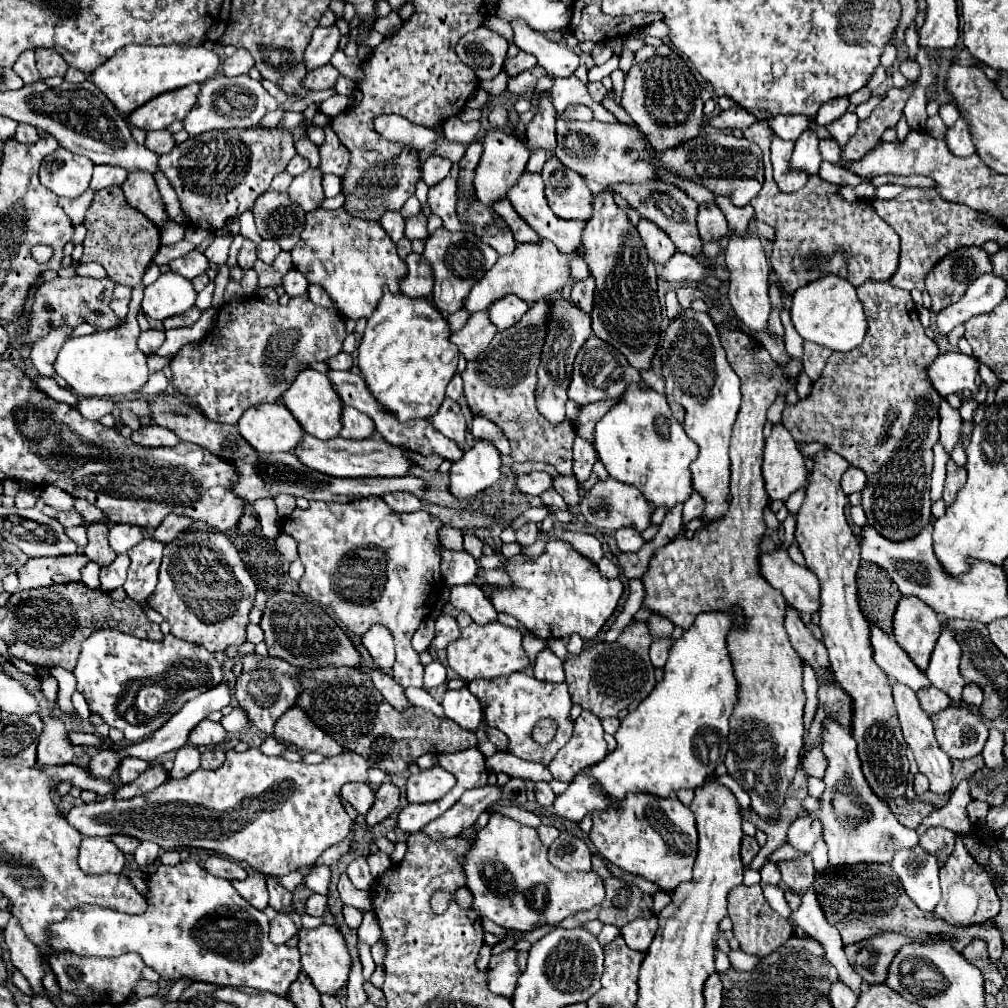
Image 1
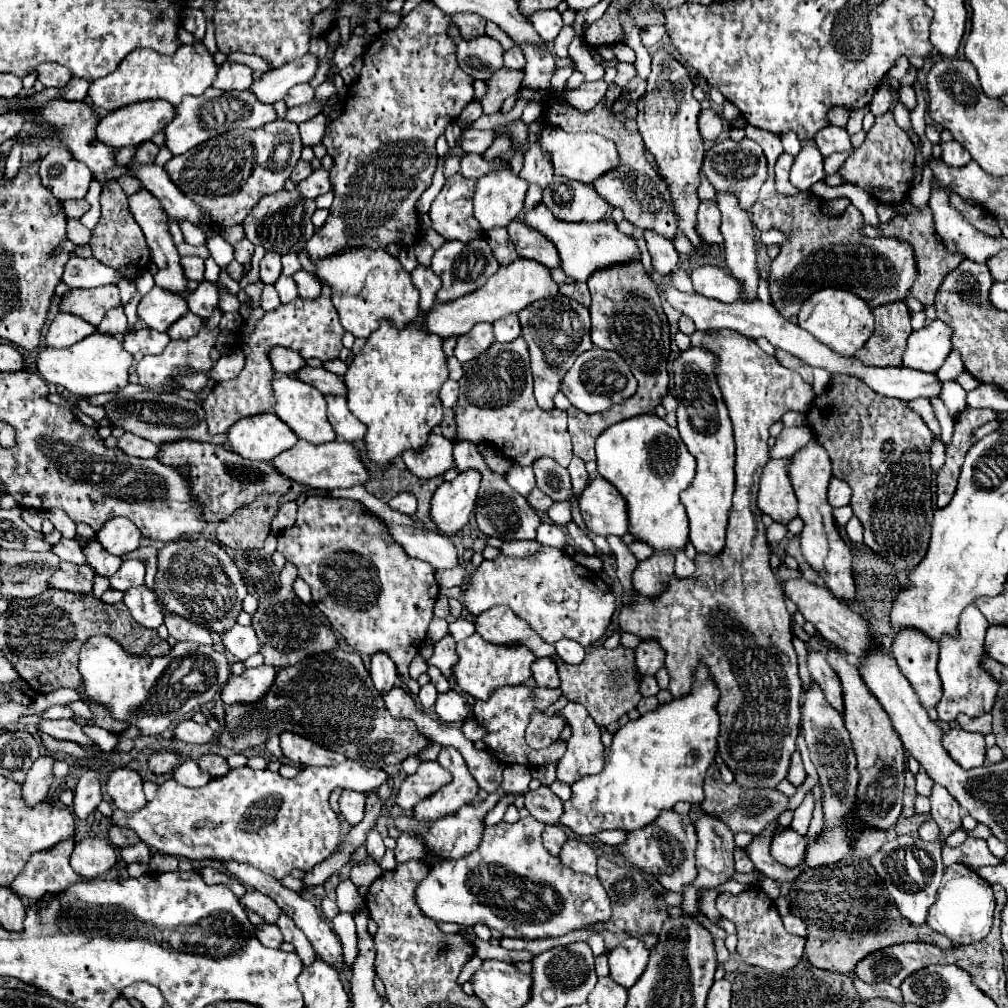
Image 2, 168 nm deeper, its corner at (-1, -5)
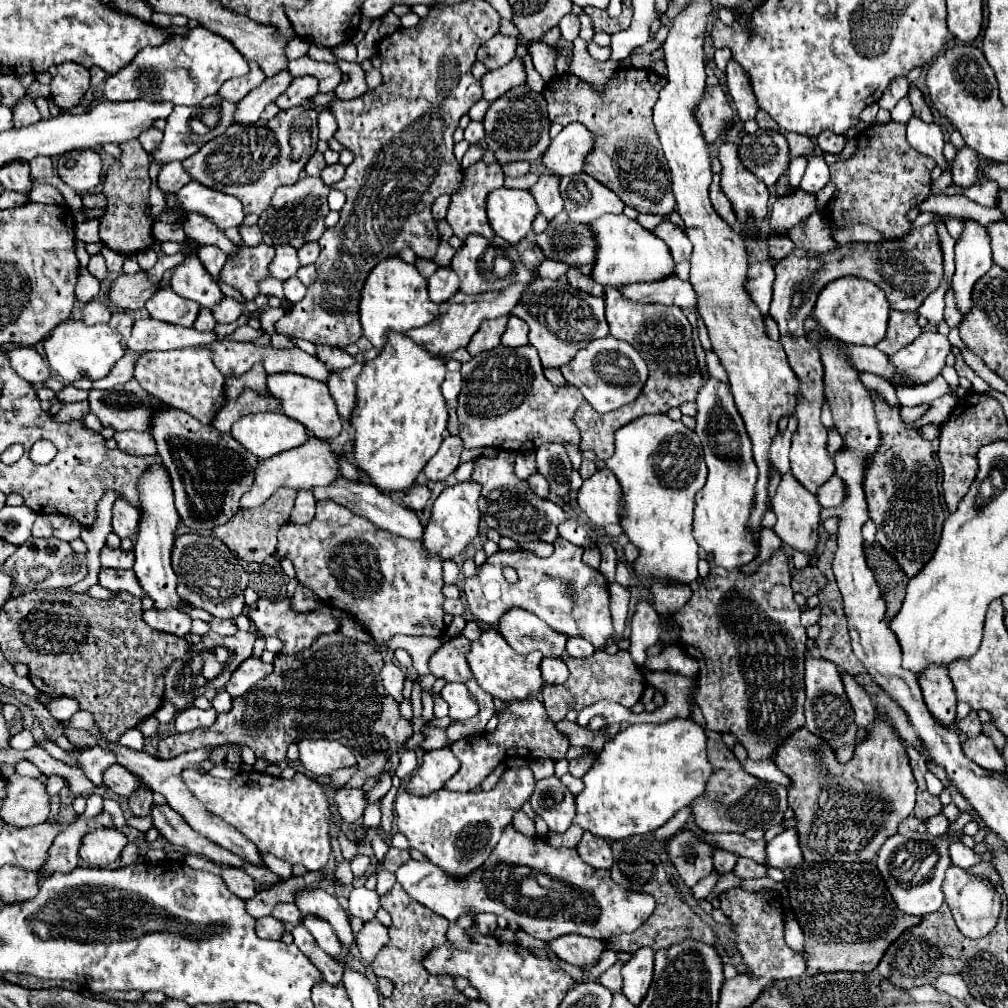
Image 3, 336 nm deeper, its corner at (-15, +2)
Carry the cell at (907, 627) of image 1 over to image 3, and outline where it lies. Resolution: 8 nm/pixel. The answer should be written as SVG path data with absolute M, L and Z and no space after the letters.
M930 664L918 674L918 682L932 716L936 716L944 726L952 724L956 718L958 700L954 694L954 684L948 678L948 666Z

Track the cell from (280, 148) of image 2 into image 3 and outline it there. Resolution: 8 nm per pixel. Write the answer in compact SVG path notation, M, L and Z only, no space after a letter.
M296 106L296 108L290 108L290 110L282 110L278 116L274 116L268 122L258 120L254 124L232 124L224 134L206 142L194 156L186 158L182 162L184 170L194 180L198 180L200 184L204 184L212 190L236 196L244 204L246 214L262 214L270 206L270 198L272 198L274 190L278 186L294 184L298 180L300 172L304 170L308 158L316 152L316 144L318 144L316 120L318 120L316 108Z

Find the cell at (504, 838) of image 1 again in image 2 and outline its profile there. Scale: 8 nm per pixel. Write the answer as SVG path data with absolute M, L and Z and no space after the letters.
M534 817L520 819L518 823L496 823L484 829L480 847L464 859L444 861L430 867L430 873L416 889L416 901L420 911L432 921L448 921L458 925L486 925L500 931L504 937L522 937L522 939L548 939L562 937L576 929L584 929L596 923L606 923L612 917L610 899L606 889L600 885L598 877L574 873L562 861L550 855L542 845L542 829Z

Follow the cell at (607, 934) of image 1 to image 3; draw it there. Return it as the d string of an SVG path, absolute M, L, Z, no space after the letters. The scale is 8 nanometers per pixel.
M616 962L616 964L612 964L602 976L600 976L600 984L602 986L606 986L606 988L610 988L612 992L614 990L620 990L622 988L622 976L620 976L620 968L622 968L622 964L620 962Z

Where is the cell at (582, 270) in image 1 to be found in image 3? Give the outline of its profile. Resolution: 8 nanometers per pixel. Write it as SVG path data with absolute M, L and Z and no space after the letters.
M544 260L542 264L540 264L540 268L538 268L538 274L542 276L542 278L552 278L552 280L556 280L556 278L560 278L560 276L564 276L566 272L568 272L568 264L564 264L564 262L556 262L556 260Z

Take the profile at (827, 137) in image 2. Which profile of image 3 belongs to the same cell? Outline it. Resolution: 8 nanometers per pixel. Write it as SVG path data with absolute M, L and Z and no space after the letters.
M824 130L818 138L816 138L816 144L822 148L822 152L832 152L832 154L838 154L842 152L844 144L846 144L846 136L844 134L834 134L830 130Z

